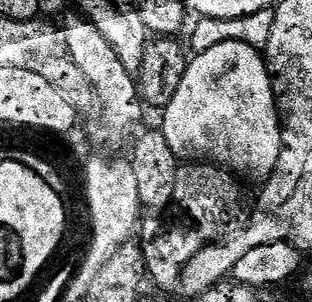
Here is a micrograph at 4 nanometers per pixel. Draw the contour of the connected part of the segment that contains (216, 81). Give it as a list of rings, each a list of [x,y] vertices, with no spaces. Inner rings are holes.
[[[226,41],[220,45],[205,47],[202,52],[198,53],[196,57],[192,56],[187,61],[187,68],[185,76],[182,78],[181,85],[178,86],[177,93],[170,99],[168,105],[162,109],[162,114],[168,117],[168,135],[165,136],[166,142],[172,140],[172,147],[170,150],[176,148],[173,154],[184,152],[184,148],[188,148],[188,152],[204,152],[204,148],[208,148],[208,152],[212,152],[212,156],[224,156],[224,160],[228,160],[228,156],[232,156],[232,160],[240,160],[241,177],[246,178],[252,182],[260,182],[260,172],[277,171],[276,163],[280,160],[280,146],[282,146],[281,127],[280,127],[280,113],[276,106],[276,95],[272,93],[272,79],[268,77],[268,65],[258,49],[251,48],[246,42],[240,41]]]

